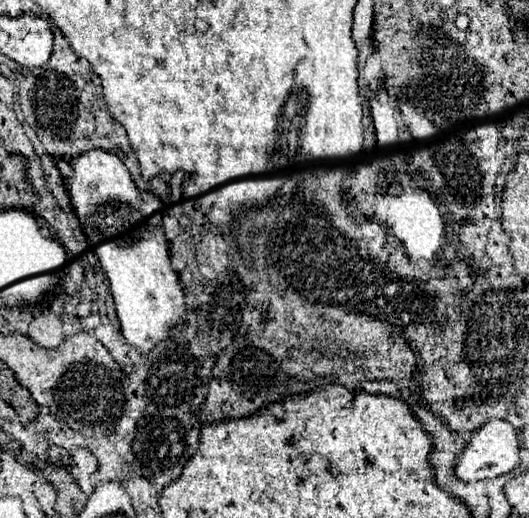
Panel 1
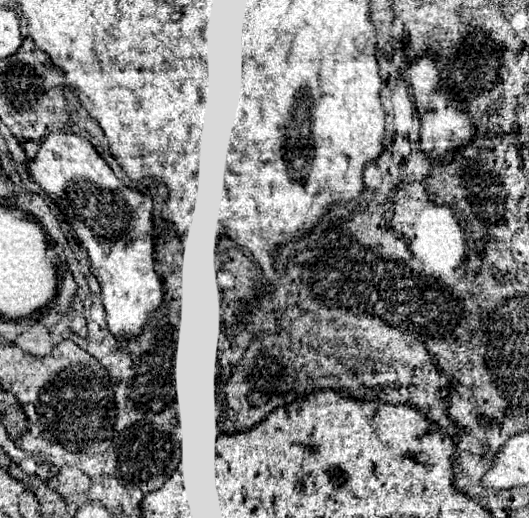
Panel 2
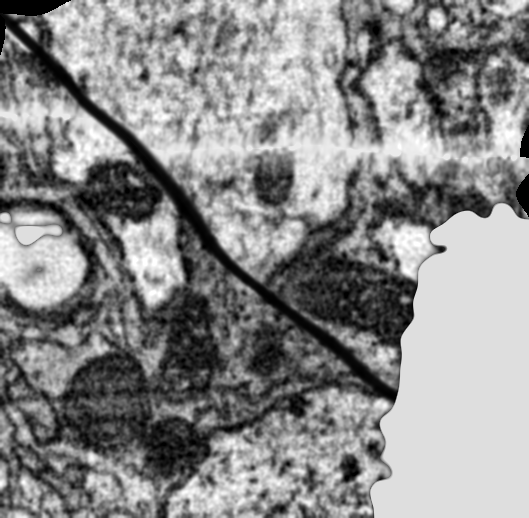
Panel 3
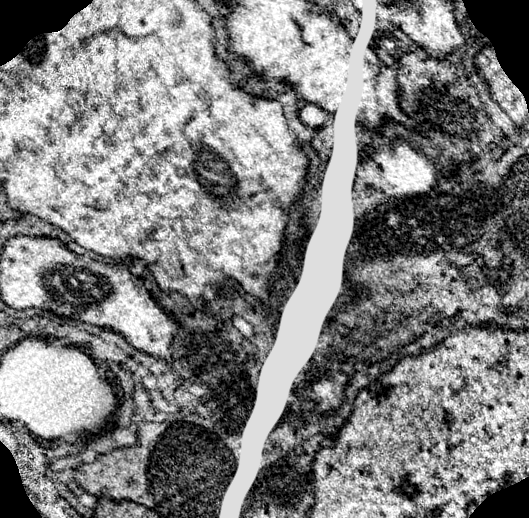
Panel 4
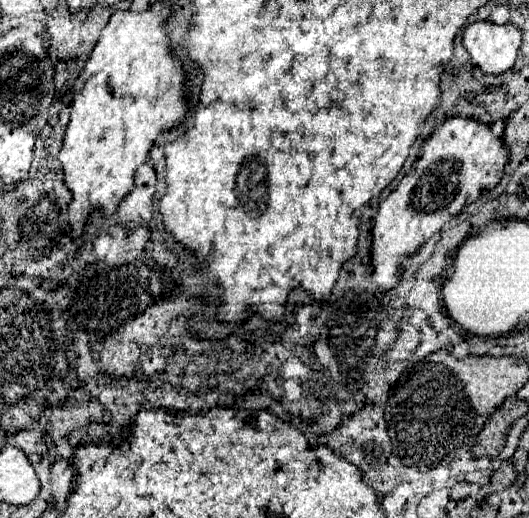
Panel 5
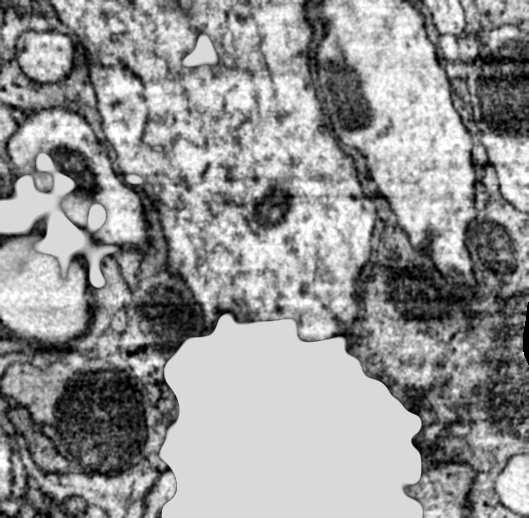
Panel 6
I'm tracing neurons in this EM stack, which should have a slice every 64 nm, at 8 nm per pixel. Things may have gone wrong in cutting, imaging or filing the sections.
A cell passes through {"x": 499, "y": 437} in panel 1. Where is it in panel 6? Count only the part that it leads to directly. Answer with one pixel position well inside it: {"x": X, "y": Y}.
{"x": 526, "y": 487}

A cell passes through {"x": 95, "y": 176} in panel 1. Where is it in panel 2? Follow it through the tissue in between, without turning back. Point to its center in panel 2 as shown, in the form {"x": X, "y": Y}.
{"x": 114, "y": 223}

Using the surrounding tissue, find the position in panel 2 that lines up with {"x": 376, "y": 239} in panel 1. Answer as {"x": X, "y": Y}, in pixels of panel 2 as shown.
{"x": 398, "y": 252}

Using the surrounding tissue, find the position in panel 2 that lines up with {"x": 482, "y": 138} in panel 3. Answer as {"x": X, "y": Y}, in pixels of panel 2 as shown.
{"x": 517, "y": 127}

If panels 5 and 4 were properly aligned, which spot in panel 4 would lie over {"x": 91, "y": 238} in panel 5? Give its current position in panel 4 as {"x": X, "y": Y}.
{"x": 420, "y": 156}

